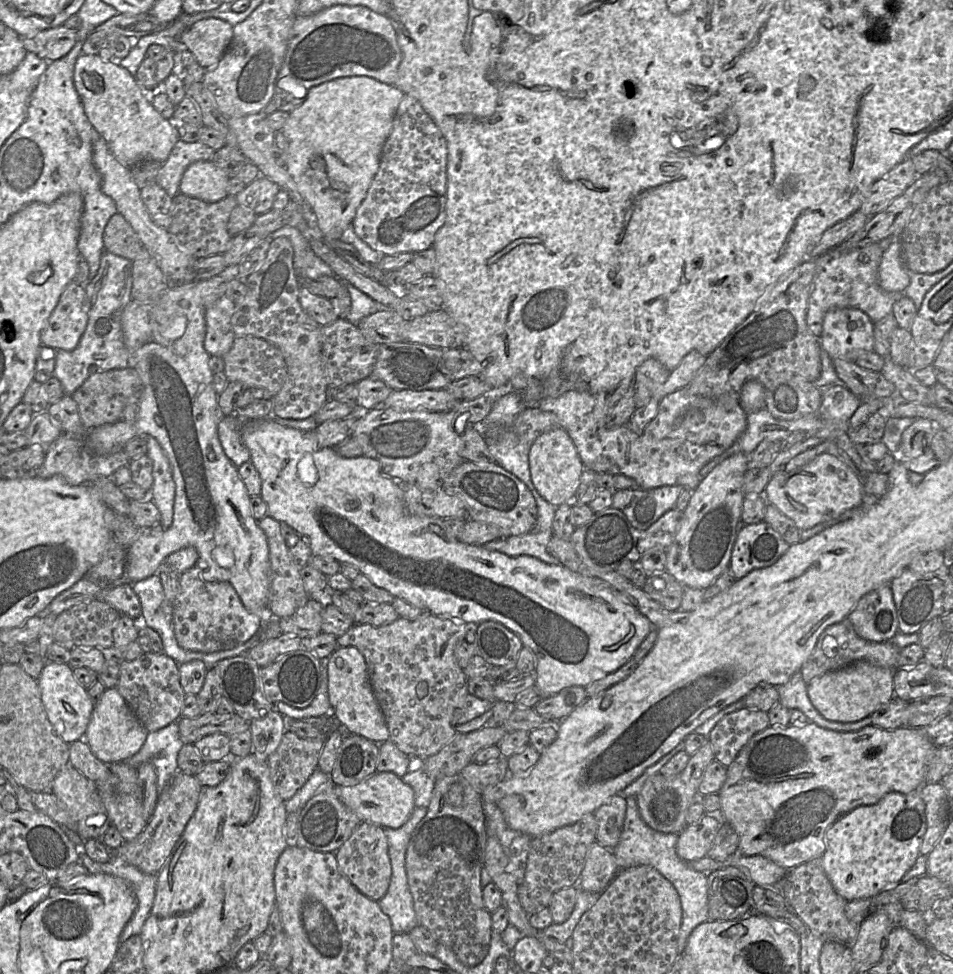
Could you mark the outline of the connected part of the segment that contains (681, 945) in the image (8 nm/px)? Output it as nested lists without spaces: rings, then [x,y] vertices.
[[[636,797],[625,798],[626,815],[617,845],[611,849],[620,870],[637,866],[651,866],[662,874],[677,890],[682,907],[682,922],[678,937],[678,957],[684,953],[693,930],[709,920],[708,876],[690,867],[676,852],[678,835],[661,833],[650,828],[641,818]]]

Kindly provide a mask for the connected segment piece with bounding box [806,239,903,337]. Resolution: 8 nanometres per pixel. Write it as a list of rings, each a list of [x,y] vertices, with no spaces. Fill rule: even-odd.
[[[890,239],[868,244],[854,250],[839,250],[838,246],[814,259],[816,274],[809,296],[806,323],[809,331],[820,337],[825,314],[834,308],[857,308],[868,315],[873,323],[892,312],[892,307],[903,293],[884,291],[878,283],[878,268]]]

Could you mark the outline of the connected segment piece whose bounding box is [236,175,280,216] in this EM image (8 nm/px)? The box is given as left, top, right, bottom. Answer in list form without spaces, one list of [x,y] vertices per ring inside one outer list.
[[[260,175],[236,195],[236,200],[238,205],[250,208],[259,216],[273,208],[273,201],[279,190],[278,185]]]

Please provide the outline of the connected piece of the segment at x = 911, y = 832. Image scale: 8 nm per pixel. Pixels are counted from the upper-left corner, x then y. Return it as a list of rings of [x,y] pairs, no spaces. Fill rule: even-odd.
[[[917,788],[907,794],[889,792],[871,805],[858,806],[841,816],[825,832],[825,852],[821,856],[824,871],[835,891],[846,901],[872,899],[878,893],[895,888],[920,854],[926,830],[925,805]]]

